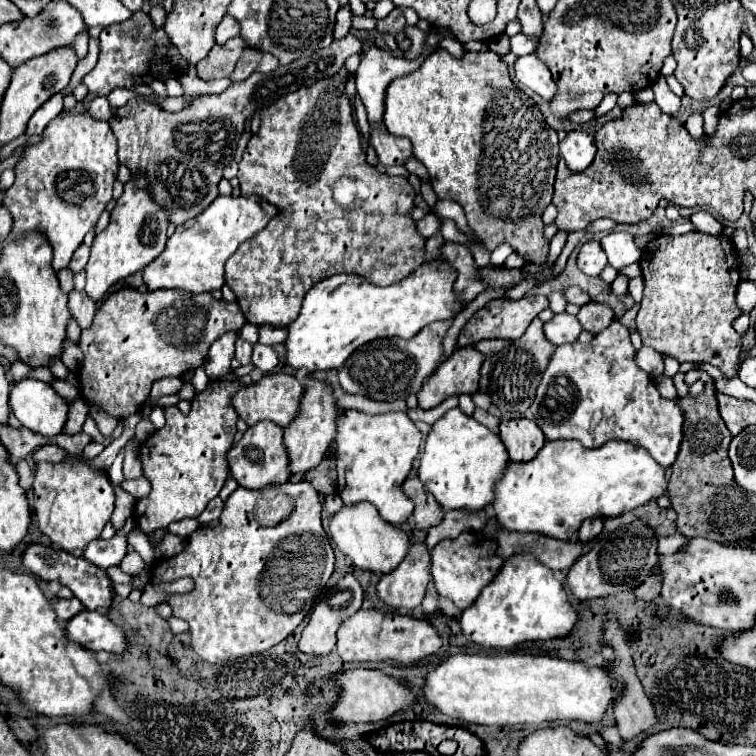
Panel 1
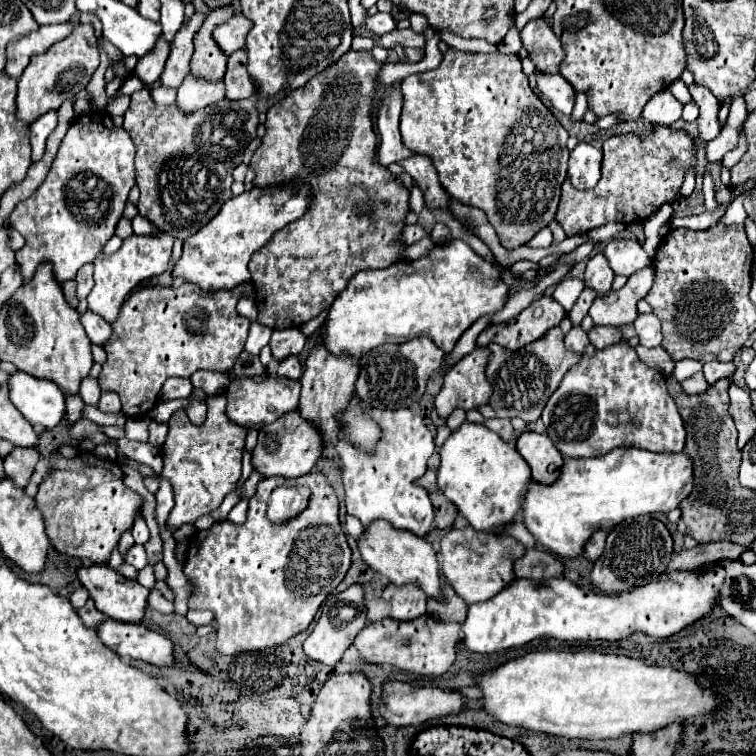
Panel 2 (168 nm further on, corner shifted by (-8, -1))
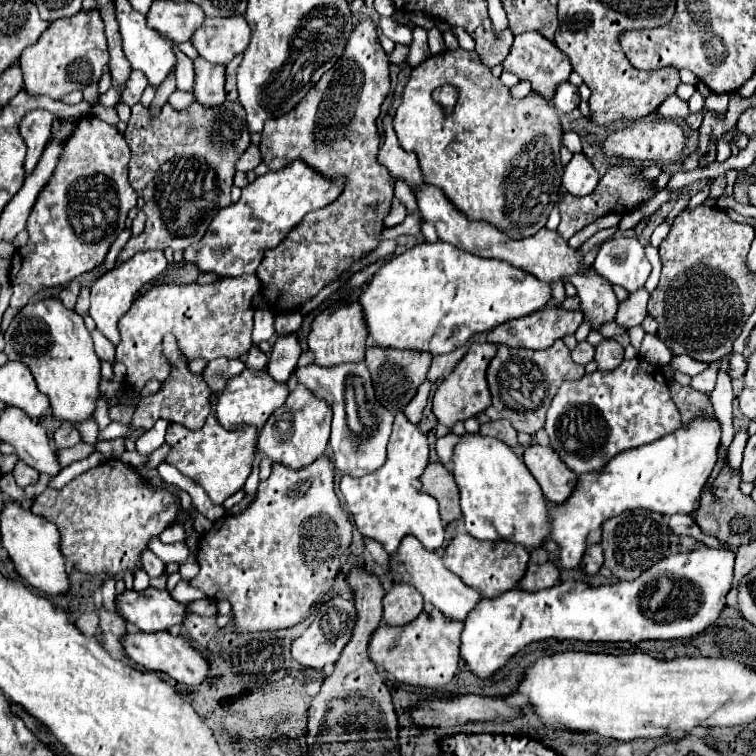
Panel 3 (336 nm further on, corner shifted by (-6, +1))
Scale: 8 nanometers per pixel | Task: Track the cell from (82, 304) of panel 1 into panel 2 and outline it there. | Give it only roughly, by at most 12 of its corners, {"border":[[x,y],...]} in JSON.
{"border":[[94,311],[80,315],[90,341],[104,345],[110,323]]}

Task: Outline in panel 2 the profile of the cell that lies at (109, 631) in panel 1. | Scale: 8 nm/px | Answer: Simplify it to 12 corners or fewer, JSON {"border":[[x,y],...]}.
{"border":[[108,617],[96,633],[120,657],[158,667],[174,661],[170,639],[142,623]]}

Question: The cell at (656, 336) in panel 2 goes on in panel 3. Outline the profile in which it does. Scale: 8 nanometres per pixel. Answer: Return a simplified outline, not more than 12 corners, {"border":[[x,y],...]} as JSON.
{"border":[[646,335],[640,357],[654,365],[668,365],[672,351],[656,337]]}

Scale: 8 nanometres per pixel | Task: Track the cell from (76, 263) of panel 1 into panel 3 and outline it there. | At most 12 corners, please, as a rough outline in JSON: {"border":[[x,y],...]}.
{"border":[[80,291],[74,307],[78,315],[86,317],[90,309],[90,291]]}

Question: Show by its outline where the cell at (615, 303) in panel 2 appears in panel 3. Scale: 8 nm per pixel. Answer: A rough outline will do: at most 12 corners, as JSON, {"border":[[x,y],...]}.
{"border":[[632,293],[620,303],[616,323],[642,325],[650,293]]}

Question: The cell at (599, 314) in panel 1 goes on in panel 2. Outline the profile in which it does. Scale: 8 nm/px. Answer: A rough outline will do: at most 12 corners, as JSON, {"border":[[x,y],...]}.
{"border":[[594,325],[588,333],[596,349],[622,339],[618,327]]}

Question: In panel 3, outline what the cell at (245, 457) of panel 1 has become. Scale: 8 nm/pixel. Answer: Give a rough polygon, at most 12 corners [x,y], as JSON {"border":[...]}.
{"border":[[298,383],[266,421],[258,451],[292,469],[326,451],[330,405]]}

